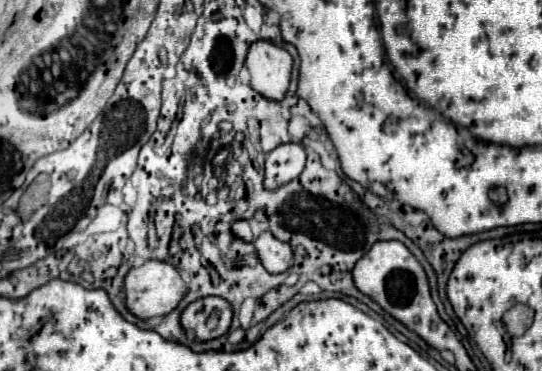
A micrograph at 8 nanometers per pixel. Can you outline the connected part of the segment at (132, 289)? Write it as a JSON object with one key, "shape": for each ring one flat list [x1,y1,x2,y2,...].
{"shape":[[145,261,141,267,133,267,127,277,125,277,125,295,127,295,127,307,131,313,135,313,141,319,151,319,151,317,161,317,171,313,183,295,187,293,187,285,179,275,179,269,167,261]]}

